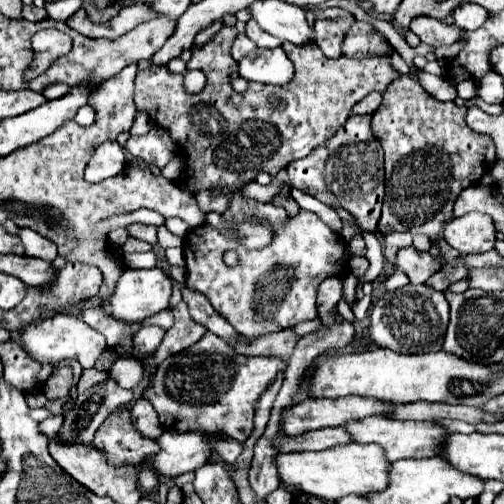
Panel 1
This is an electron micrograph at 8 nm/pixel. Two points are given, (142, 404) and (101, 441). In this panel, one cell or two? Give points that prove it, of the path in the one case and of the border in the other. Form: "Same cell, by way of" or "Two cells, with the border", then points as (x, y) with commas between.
Two cells, with the border (130, 411), (131, 421), (133, 422), (134, 428), (142, 436), (145, 436), (146, 438), (151, 438), (152, 440), (156, 440)

